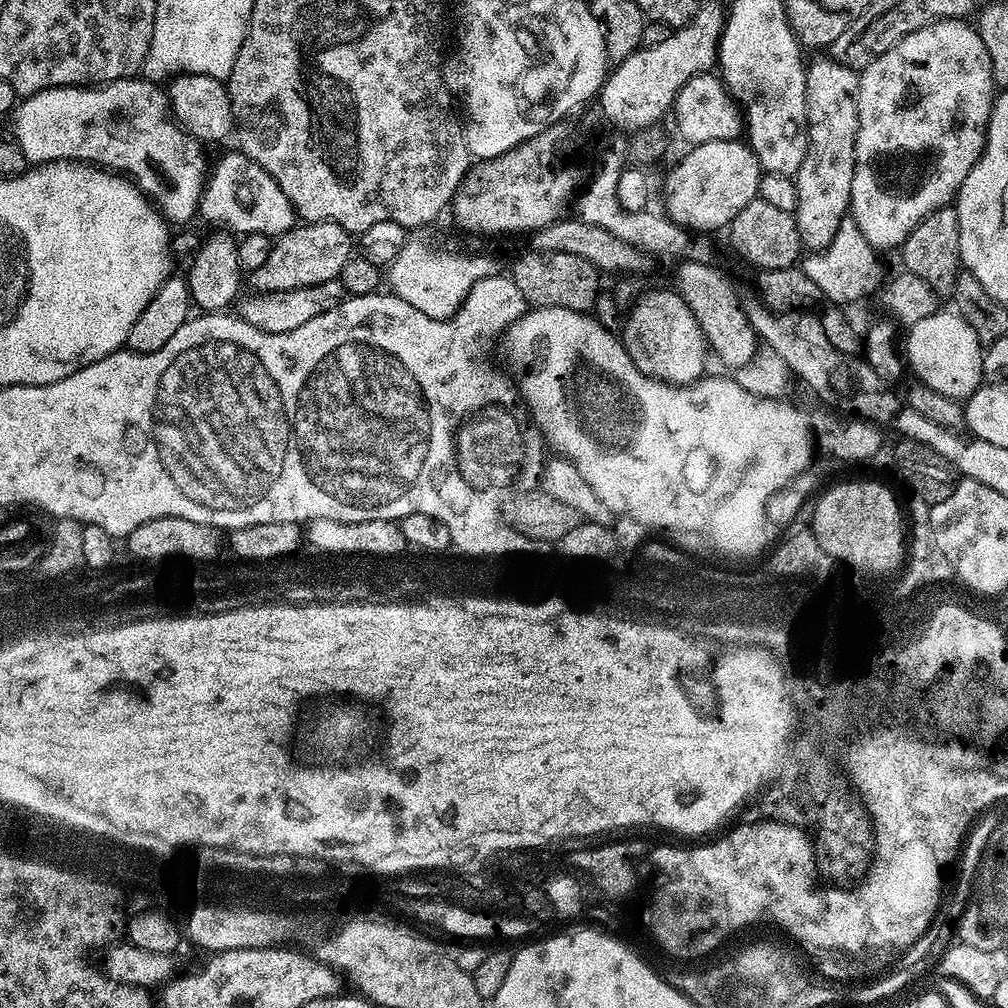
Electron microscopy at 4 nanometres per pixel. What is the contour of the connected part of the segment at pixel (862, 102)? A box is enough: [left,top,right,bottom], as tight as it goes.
[850,18,994,249]

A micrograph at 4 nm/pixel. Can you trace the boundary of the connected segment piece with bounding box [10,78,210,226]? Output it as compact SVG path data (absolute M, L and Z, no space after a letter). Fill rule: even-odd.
M129 78L99 86L47 88L23 97L14 109L15 116L10 132L29 165L49 164L55 160L95 164L117 174L126 174L152 201L157 213L172 224L187 225L184 223L197 215L210 160L204 157L205 145L172 119L167 91L159 83L147 78Z

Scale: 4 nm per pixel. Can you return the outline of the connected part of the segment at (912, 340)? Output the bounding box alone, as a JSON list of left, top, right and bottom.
[902,310,984,402]

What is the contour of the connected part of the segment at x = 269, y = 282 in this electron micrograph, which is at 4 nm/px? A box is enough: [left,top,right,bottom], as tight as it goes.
[250,220,354,292]

